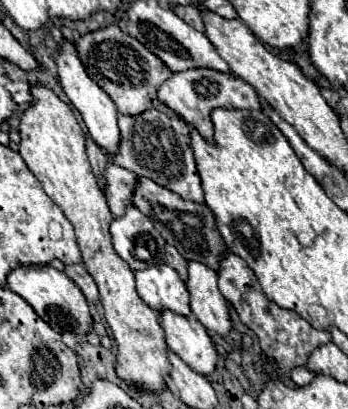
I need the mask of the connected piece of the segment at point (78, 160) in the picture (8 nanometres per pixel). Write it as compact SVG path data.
M31 84L33 104L23 112L19 122L19 154L29 170L41 182L45 194L63 210L67 220L75 226L75 236L83 254L83 264L95 278L105 318L117 342L117 374L137 386L161 390L169 376L171 364L167 360L169 348L159 326L159 312L147 306L137 290L133 270L113 250L109 224L113 220L107 200L97 184L97 178L87 162L85 134L73 110L51 90L41 84Z

